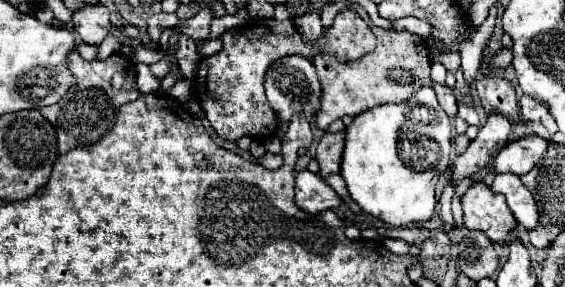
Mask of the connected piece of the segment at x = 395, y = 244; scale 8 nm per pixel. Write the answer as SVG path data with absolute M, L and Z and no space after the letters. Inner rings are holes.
M384 239L384 245L386 245L394 255L406 255L408 249L410 249L410 245L404 243L404 241L400 241L400 239Z

